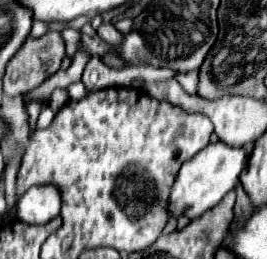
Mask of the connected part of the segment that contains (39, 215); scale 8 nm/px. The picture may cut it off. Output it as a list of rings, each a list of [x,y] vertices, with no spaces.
[[[33,186],[25,192],[17,206],[17,218],[25,224],[47,224],[61,210],[61,194],[53,186]]]

